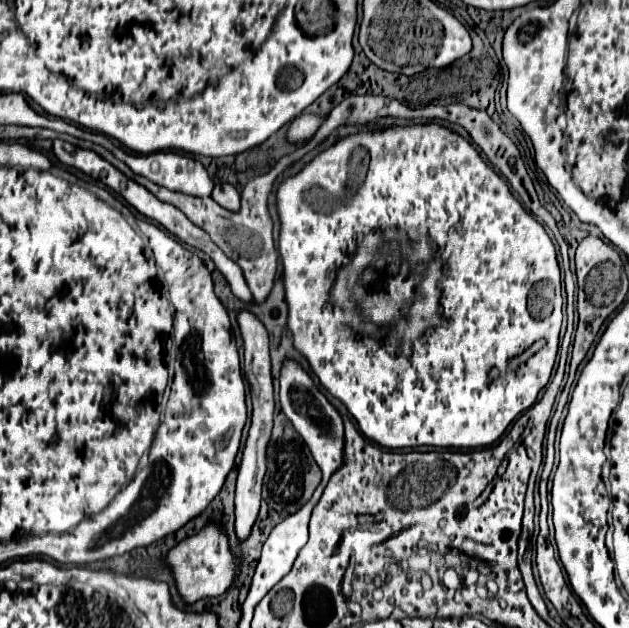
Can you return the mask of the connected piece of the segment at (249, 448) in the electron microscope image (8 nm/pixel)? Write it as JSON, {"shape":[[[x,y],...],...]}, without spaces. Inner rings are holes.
{"shape":[[[241,312],[237,316],[243,340],[245,340],[245,378],[249,382],[251,390],[251,400],[253,400],[253,412],[251,412],[251,428],[247,434],[247,442],[243,448],[243,460],[239,466],[239,478],[237,478],[237,496],[235,496],[235,532],[237,538],[243,542],[251,526],[257,520],[259,512],[259,502],[261,502],[261,484],[263,476],[267,472],[267,444],[271,438],[271,428],[273,428],[273,382],[271,382],[271,360],[269,360],[269,336],[265,326],[251,314],[251,312]]]}

